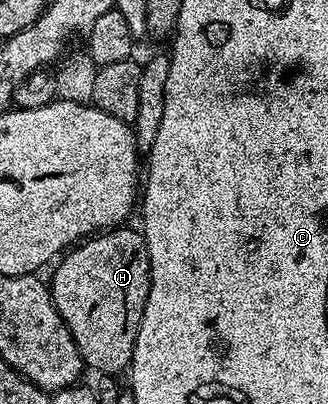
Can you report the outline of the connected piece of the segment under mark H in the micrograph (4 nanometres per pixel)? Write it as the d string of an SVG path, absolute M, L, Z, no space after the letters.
M129 227L111 228L78 243L72 250L66 251L52 269L53 301L67 330L71 330L71 338L75 338L84 367L114 374L121 374L133 363L135 342L149 293L149 255L145 234Z

